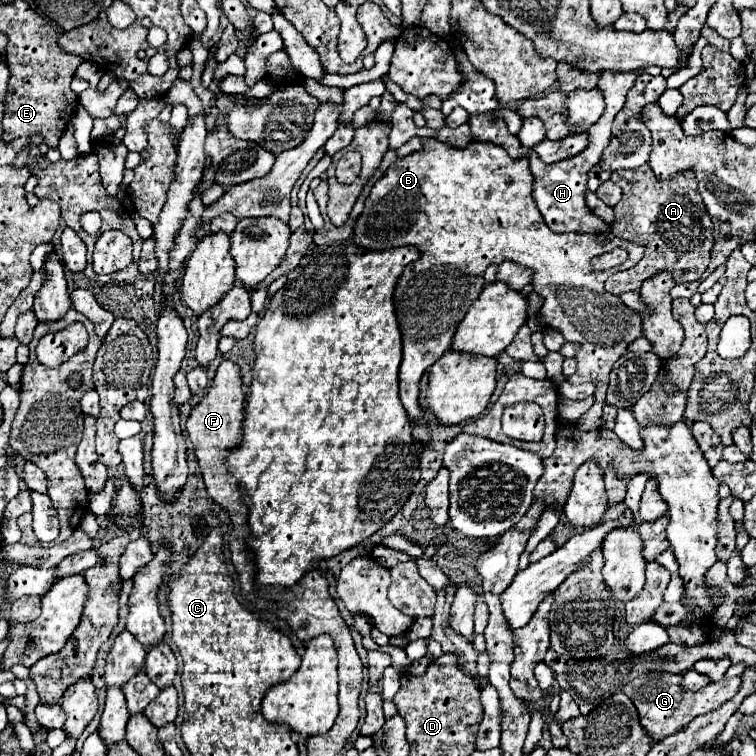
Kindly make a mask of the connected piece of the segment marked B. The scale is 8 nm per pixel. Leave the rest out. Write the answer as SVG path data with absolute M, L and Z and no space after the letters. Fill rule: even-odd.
M436 138L422 140L424 150L414 152L406 158L396 160L386 174L372 186L370 196L366 198L364 212L356 220L352 242L364 250L386 250L396 246L416 246L420 250L420 258L416 262L410 262L402 276L396 282L394 290L394 308L396 318L402 334L402 346L404 356L400 364L400 400L408 412L408 416L414 420L412 436L420 444L430 440L430 434L426 426L422 426L422 414L418 406L418 384L422 374L446 352L450 350L452 336L456 332L456 326L466 316L472 302L480 296L480 290L484 290L484 270L490 264L500 264L504 260L518 262L520 266L526 266L534 272L532 276L532 288L536 294L542 296L544 304L540 308L540 316L548 328L558 330L568 342L580 342L582 350L576 354L578 368L572 376L566 378L566 382L582 384L582 382L596 382L598 390L594 392L596 402L592 408L580 416L578 428L588 432L600 428L600 416L602 416L602 402L606 398L608 388L608 374L612 370L612 364L624 354L626 346L642 336L640 330L640 316L624 306L618 296L604 290L604 282L620 270L628 270L640 262L644 256L644 246L620 240L620 238L604 238L602 234L588 234L588 232L570 232L570 234L556 234L552 232L540 210L536 208L536 202L532 198L532 184L534 176L530 172L530 160L528 158L510 158L508 152L492 142L478 142L472 140L466 148L456 148L446 142L440 142ZM612 248L626 248L628 260L616 268L594 272L590 268L590 258L610 252Z

